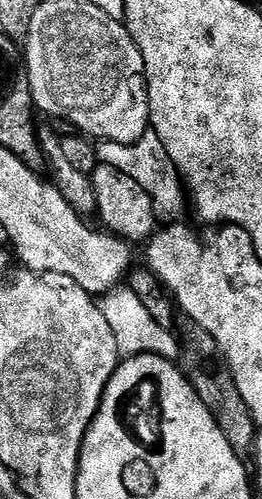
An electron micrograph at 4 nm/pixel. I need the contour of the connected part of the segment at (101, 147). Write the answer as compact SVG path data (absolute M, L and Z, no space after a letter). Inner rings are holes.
M147 132L138 142L131 144L119 144L118 142L106 142L104 140L96 143L97 160L100 165L119 168L123 176L131 176L147 196L151 196L155 216L158 223L177 224L182 221L181 213L187 210L187 190L183 185L181 173L175 168L171 156L167 156L167 148L163 148L163 140L152 132Z

